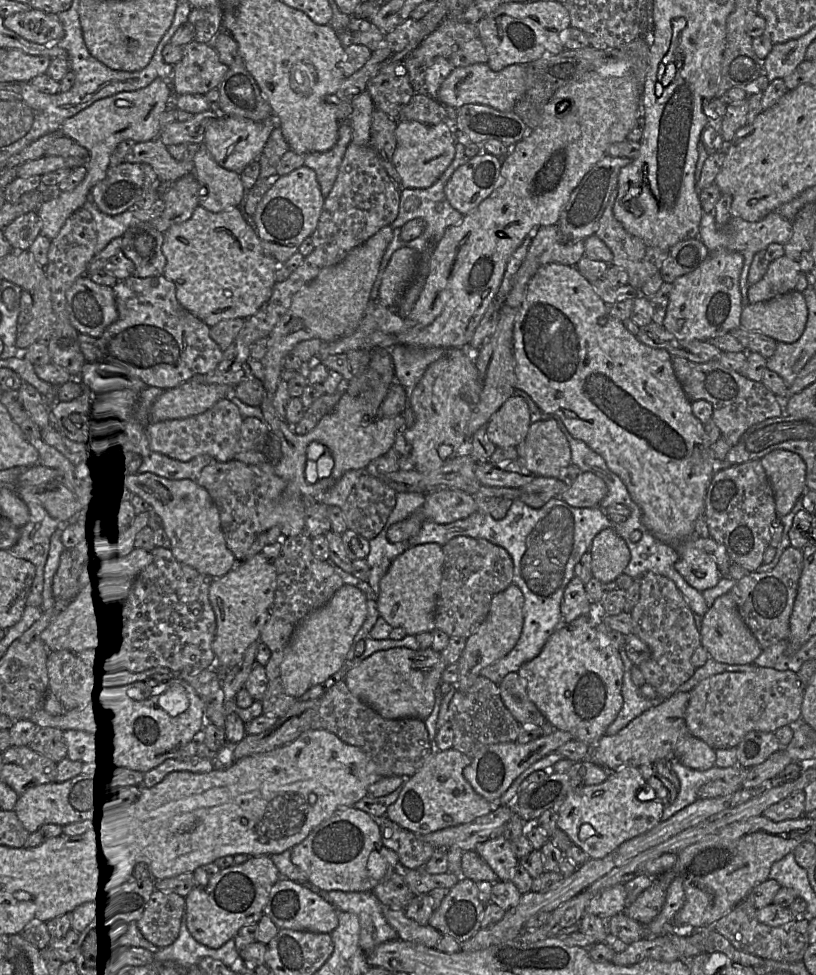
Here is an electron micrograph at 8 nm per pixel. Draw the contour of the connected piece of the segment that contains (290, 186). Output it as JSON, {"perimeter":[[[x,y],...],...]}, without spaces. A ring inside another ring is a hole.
{"perimeter":[[[302,166],[287,175],[275,177],[253,218],[262,247],[278,264],[298,252],[301,243],[315,231],[324,200],[316,173],[311,168]]]}

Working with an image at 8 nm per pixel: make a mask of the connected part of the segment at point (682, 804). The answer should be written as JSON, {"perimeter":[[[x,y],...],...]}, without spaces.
{"perimeter":[[[671,759],[671,768],[677,775],[680,788],[676,800],[667,807],[664,807],[660,822],[664,822],[678,811],[684,809],[698,799],[700,787],[710,781],[730,777],[740,773],[739,765],[721,768],[713,766],[708,770],[695,770],[686,767],[676,759]]]}

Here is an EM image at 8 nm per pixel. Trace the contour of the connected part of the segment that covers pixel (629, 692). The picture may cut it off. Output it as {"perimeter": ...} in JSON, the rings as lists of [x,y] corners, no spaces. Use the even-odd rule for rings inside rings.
{"perimeter":[[[625,648],[620,649],[619,653],[624,666],[622,683],[623,705],[616,719],[607,728],[606,735],[614,735],[618,733],[644,711],[664,701],[657,697],[654,699],[648,699],[642,694],[640,687],[635,685],[632,681],[631,669],[633,663],[626,655]]]}

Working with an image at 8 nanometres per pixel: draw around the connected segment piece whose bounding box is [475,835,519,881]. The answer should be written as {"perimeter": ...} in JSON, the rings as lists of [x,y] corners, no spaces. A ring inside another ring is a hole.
{"perimeter":[[[500,835],[479,844],[475,852],[490,866],[499,881],[510,881],[519,859],[513,852],[511,842]]]}

